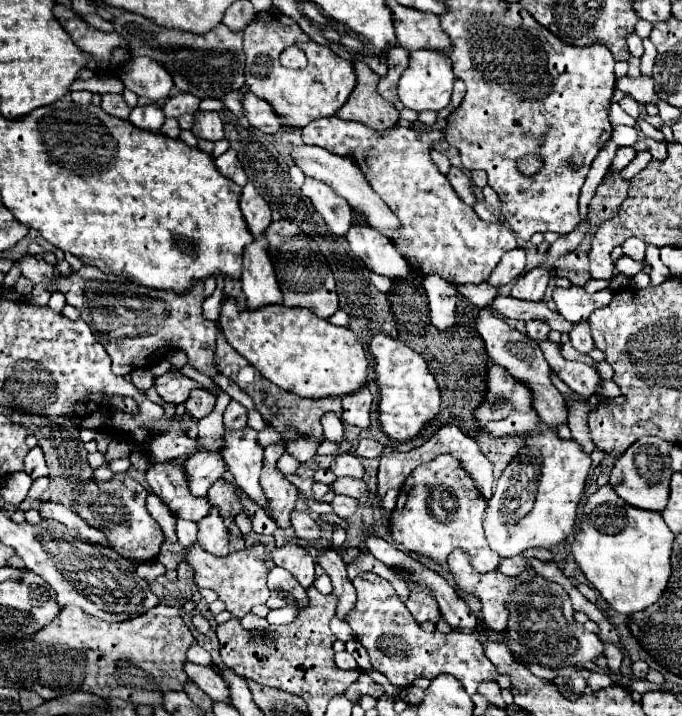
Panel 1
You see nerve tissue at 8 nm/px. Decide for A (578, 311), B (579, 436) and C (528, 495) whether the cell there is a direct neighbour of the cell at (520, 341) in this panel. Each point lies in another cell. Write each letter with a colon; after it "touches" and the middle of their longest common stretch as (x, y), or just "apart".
A: apart
B: touches (567, 411)
C: touches (549, 427)

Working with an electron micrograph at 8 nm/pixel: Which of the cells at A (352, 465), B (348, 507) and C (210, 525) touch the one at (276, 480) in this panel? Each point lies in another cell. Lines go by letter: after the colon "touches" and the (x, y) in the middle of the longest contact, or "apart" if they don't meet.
A: apart
B: apart
C: apart

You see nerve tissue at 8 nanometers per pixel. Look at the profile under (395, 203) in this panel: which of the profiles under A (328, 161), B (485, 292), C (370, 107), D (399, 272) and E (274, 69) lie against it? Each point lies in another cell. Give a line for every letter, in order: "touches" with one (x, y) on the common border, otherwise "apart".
A: touches (365, 180)
B: touches (471, 283)
C: touches (364, 124)
D: touches (396, 250)
E: touches (318, 118)

